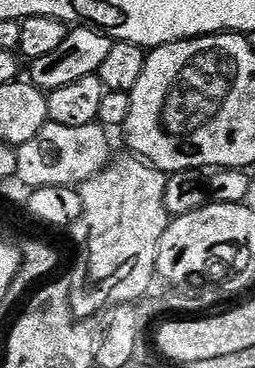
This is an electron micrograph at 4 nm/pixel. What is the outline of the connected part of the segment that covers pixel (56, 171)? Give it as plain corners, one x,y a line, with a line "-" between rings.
48,121
25,145
17,149
17,178
25,185
70,186
78,188
85,180
97,176
112,161
108,131
98,124
70,126

